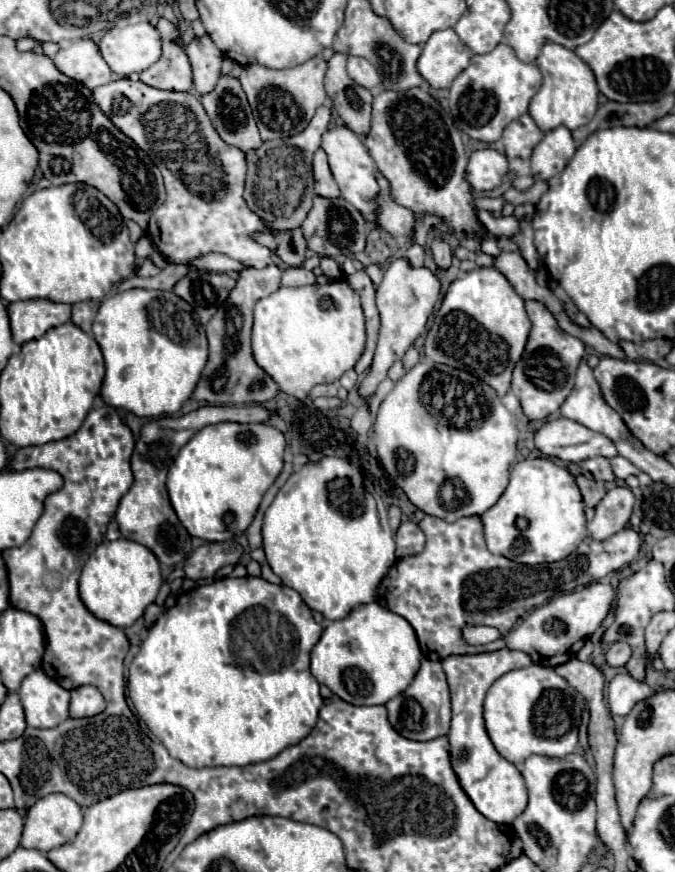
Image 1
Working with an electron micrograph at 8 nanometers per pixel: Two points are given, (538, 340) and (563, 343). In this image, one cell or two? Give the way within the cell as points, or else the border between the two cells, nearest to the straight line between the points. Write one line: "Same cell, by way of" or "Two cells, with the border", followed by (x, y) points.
Same cell, by way of (550, 340)

